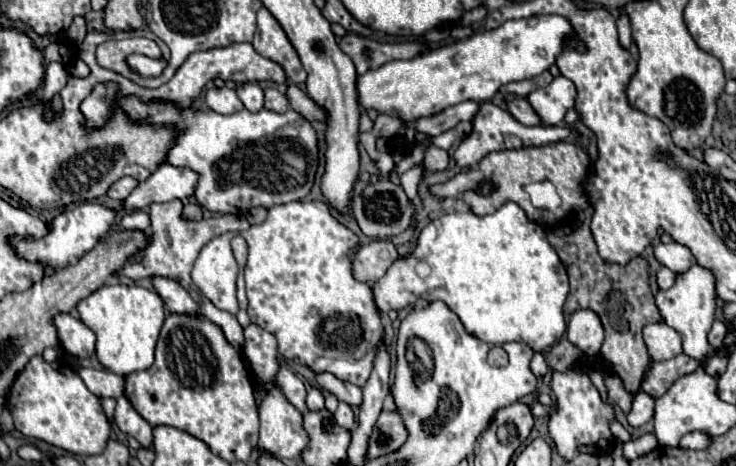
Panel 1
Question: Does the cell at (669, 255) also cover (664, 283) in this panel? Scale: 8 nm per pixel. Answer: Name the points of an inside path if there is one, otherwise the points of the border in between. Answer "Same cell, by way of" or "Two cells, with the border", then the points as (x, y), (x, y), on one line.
Two cells, with the border (662, 266), (668, 267), (673, 273), (675, 273), (676, 276)

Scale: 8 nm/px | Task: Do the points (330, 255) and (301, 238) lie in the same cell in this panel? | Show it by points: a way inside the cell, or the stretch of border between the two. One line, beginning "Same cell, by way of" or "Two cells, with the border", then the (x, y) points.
Same cell, by way of (309, 244)

